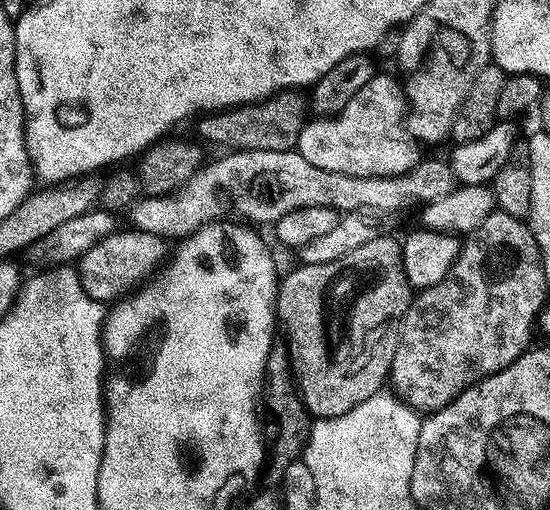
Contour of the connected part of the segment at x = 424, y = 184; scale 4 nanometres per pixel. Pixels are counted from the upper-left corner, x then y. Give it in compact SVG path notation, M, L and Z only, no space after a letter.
M243 151L243 179L239 187L231 187L226 196L228 202L237 202L241 214L255 223L273 225L285 213L309 205L325 205L340 213L363 213L366 207L371 211L399 211L410 203L426 205L445 197L457 185L455 174L451 172L446 158L428 159L423 157L415 167L404 175L373 176L371 178L347 176L345 173L319 169L305 157L293 151Z

